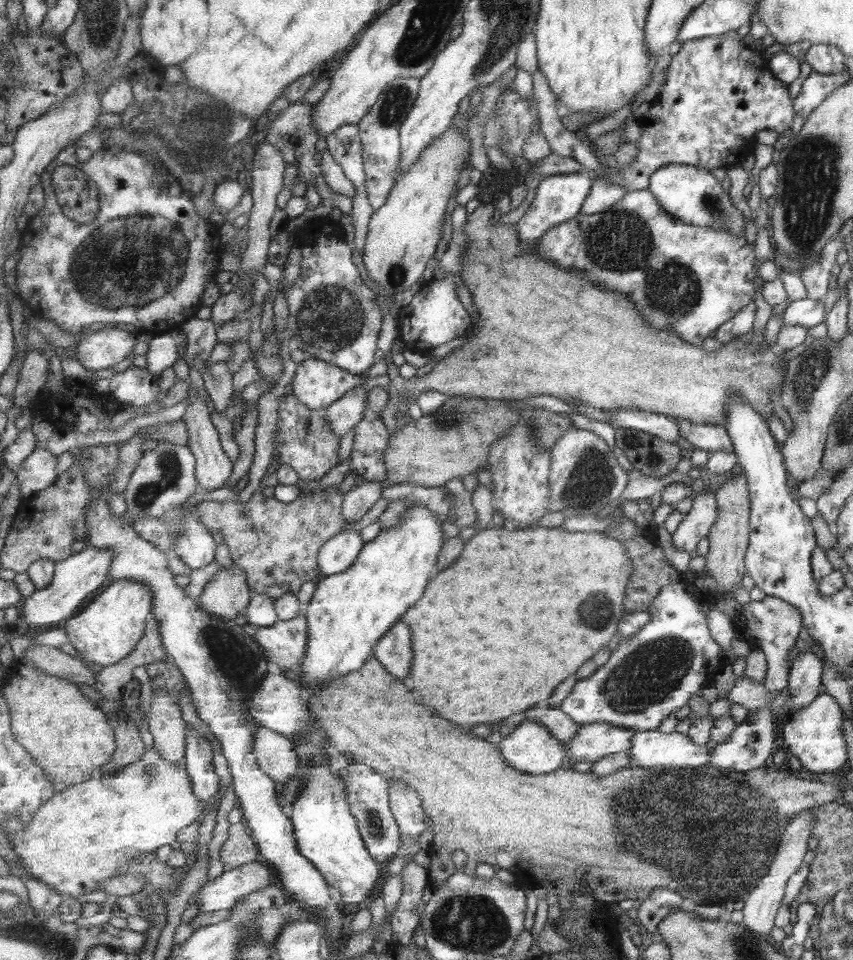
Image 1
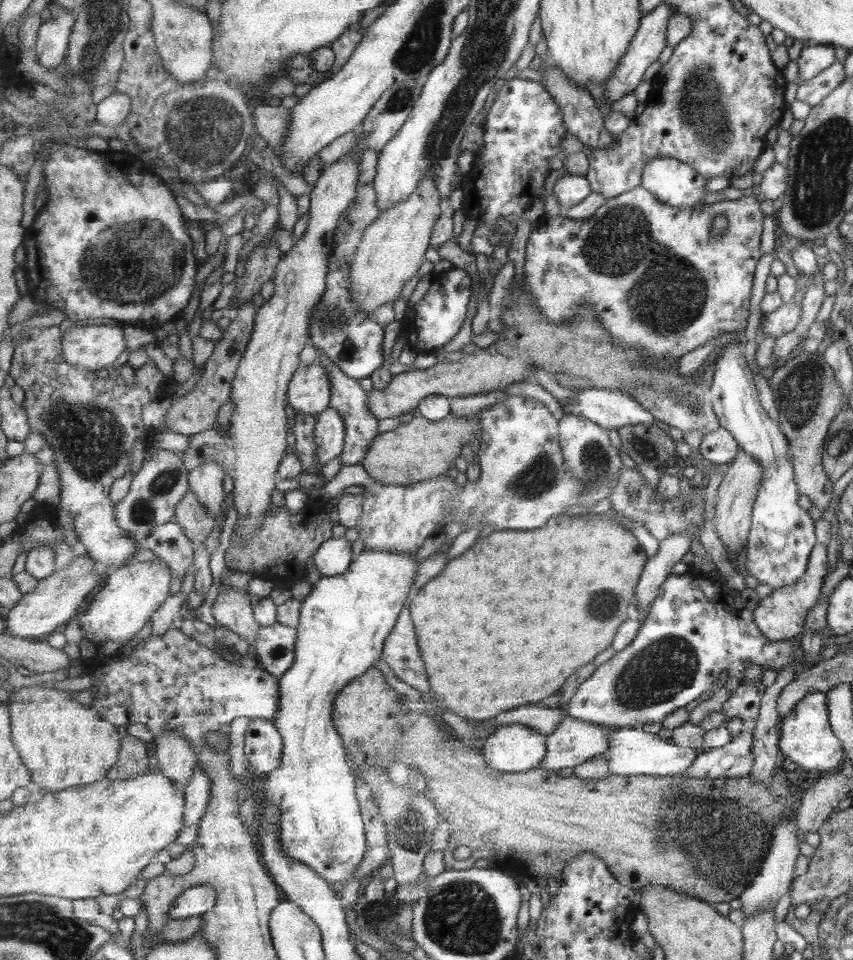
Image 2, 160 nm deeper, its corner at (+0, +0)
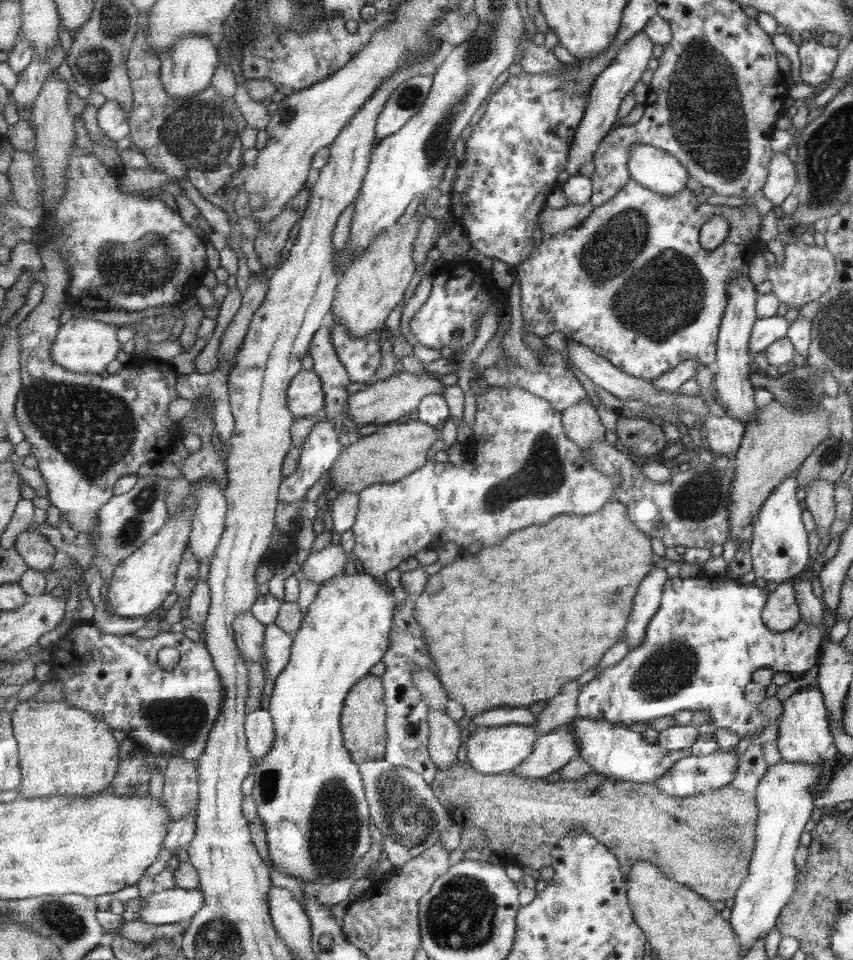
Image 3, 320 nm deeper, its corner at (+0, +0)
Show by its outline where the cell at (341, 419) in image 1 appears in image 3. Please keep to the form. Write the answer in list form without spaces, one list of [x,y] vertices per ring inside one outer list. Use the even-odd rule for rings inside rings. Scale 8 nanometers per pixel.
[[[323,418],[311,428],[301,445],[299,469],[285,479],[280,489],[280,501],[284,503],[303,501],[307,492],[335,466],[344,446],[339,442],[339,428]]]

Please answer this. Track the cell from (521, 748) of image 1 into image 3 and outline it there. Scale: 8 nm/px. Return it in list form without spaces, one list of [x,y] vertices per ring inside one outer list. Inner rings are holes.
[[[508,724],[494,727],[471,727],[466,736],[467,761],[480,773],[486,775],[505,775],[513,773],[529,755],[536,751],[540,736],[533,725]]]

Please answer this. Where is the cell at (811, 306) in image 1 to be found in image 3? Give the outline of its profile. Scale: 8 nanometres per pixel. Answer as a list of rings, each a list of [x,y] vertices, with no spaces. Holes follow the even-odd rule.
[[[773,315],[771,317],[756,318],[748,340],[751,356],[762,352],[772,342],[785,337],[788,326],[789,324],[783,316]]]

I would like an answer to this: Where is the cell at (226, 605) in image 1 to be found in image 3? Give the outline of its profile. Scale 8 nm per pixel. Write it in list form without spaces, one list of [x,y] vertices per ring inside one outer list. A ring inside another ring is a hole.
[[[252,609],[241,613],[234,623],[237,646],[248,662],[257,662],[264,667],[266,660],[266,626],[261,623]]]

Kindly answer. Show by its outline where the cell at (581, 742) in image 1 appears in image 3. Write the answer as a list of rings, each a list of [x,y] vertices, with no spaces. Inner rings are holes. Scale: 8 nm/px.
[[[572,723],[565,724],[553,732],[539,737],[536,751],[527,760],[513,770],[521,778],[547,778],[553,772],[567,766],[574,756],[581,754],[580,741],[573,734]]]

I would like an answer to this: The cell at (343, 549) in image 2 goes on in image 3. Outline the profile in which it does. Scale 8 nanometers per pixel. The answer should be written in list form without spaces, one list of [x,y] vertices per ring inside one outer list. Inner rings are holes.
[[[329,546],[319,552],[310,552],[308,558],[301,564],[300,573],[297,570],[295,577],[302,574],[307,580],[317,584],[324,584],[329,579],[343,574],[347,565],[347,554],[341,546]]]

